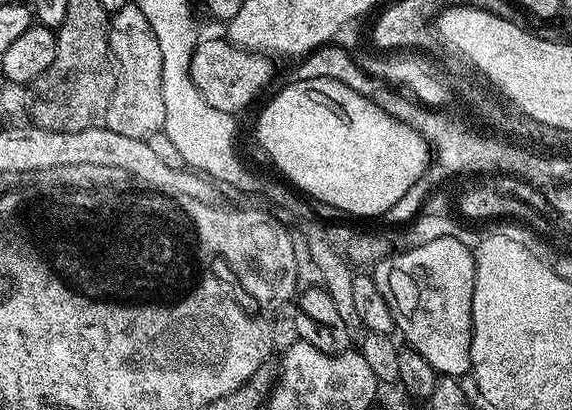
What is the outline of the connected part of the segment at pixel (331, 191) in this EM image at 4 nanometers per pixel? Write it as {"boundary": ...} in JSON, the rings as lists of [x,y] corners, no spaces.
{"boundary":[[[336,79],[302,80],[298,83],[281,85],[279,89],[280,91],[265,104],[264,111],[261,112],[260,119],[256,122],[256,138],[260,141],[261,148],[268,153],[269,160],[281,170],[279,173],[301,195],[309,194],[309,199],[324,201],[326,204],[332,205],[341,215],[353,214],[356,218],[380,218],[386,214],[388,209],[393,208],[394,204],[398,203],[398,200],[406,195],[406,192],[410,191],[411,186],[419,178],[423,177],[425,171],[429,169],[430,147],[424,141],[424,138],[418,131],[412,130],[404,122],[396,119],[394,114],[388,114],[382,107],[377,106],[371,97],[359,94]]]}

